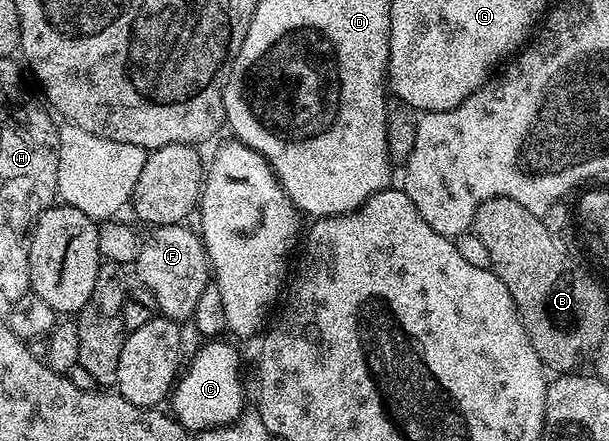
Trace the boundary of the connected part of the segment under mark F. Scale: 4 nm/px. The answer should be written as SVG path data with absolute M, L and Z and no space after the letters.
M186 224L160 225L150 230L151 238L144 240L139 247L139 255L133 262L133 269L139 281L155 296L154 304L159 304L158 312L171 321L190 322L195 315L197 299L201 299L201 291L209 284L209 262L207 250L203 247L203 238L194 228L186 229Z

